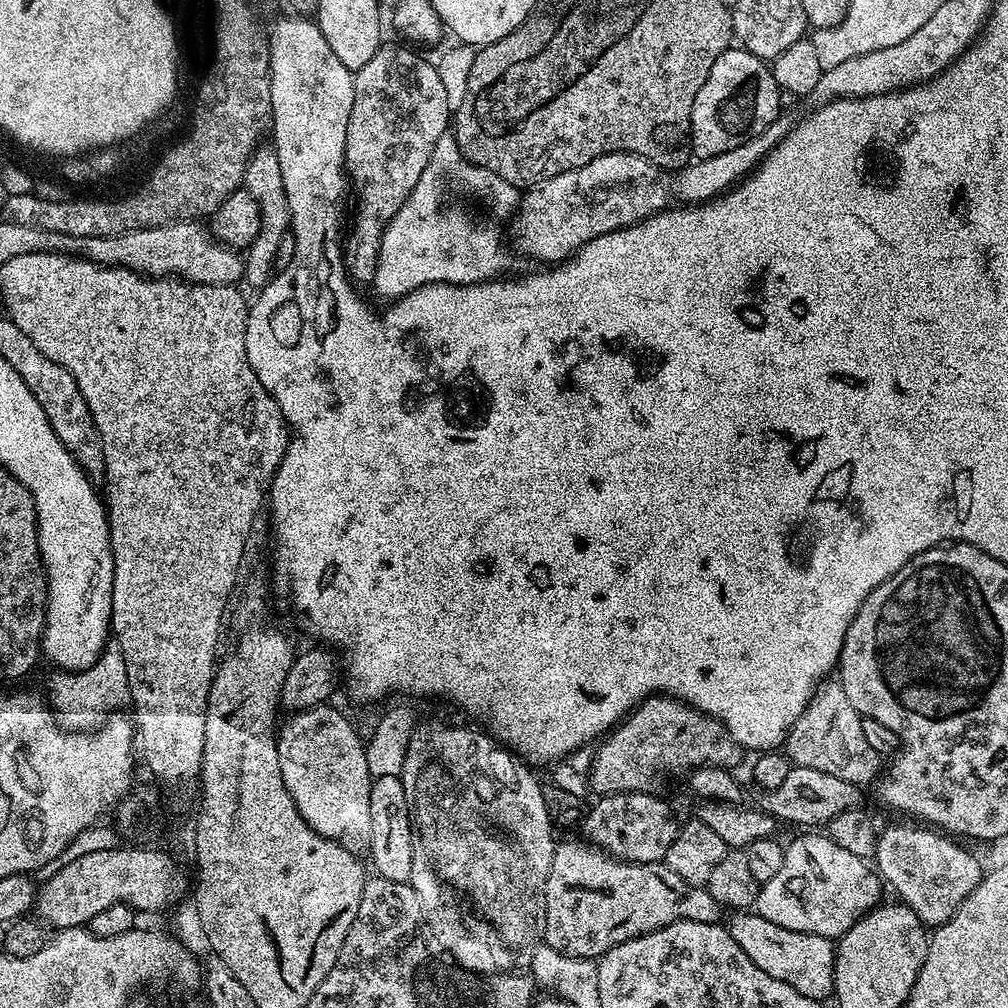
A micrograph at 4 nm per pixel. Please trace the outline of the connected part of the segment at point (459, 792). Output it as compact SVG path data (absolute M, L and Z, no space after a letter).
M449 726L442 734L432 735L426 740L425 748L412 750L405 762L402 779L410 801L410 815L414 825L414 862L412 863L411 885L424 907L428 927L436 930L439 924L448 924L448 933L443 933L445 952L456 962L477 974L510 972L517 966L516 960L527 961L541 943L546 918L546 878L550 878L550 866L556 853L557 837L552 837L554 825L546 810L544 788L536 776L527 768L523 759L517 758L507 747L501 746L487 731L475 732L472 728Z

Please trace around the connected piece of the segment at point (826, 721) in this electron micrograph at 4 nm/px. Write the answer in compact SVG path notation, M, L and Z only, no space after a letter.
M832 678L821 683L798 722L794 722L788 731L786 755L795 767L822 770L822 774L834 774L834 778L842 778L857 786L871 785L881 775L882 757L866 742L861 713L856 713L843 687L847 688Z

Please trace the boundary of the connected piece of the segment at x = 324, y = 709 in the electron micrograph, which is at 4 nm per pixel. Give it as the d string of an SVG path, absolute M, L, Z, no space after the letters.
M326 704L293 713L279 727L276 749L282 778L299 813L323 837L339 842L357 854L371 849L373 822L370 816L370 775L364 740L351 722Z

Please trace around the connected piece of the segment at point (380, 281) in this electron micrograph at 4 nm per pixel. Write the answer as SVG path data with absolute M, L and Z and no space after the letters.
M444 133L442 138L435 143L434 153L430 162L422 172L418 185L410 194L410 198L398 210L394 218L384 227L383 236L380 239L379 262L372 279L377 292L386 297L386 300L397 300L401 296L407 296L413 290L428 284L480 284L482 281L497 279L508 266L508 256L498 247L498 238L480 238L481 227L476 230L468 230L468 238L456 238L460 240L468 252L446 252L444 254L444 238L408 238L420 222L428 222L430 212L441 209L443 197L438 192L446 192L448 179L451 177L462 180L465 186L472 192L484 196L489 204L496 210L504 210L508 218L515 215L519 207L521 197L520 190L510 182L506 182L500 175L492 170L470 164L461 154L453 133Z

